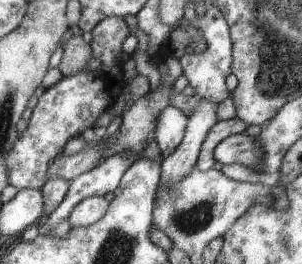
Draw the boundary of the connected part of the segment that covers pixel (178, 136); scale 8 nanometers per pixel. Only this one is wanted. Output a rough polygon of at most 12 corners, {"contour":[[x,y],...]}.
{"contour":[[173,106],[156,117],[154,140],[165,158],[180,145],[187,117]]}

